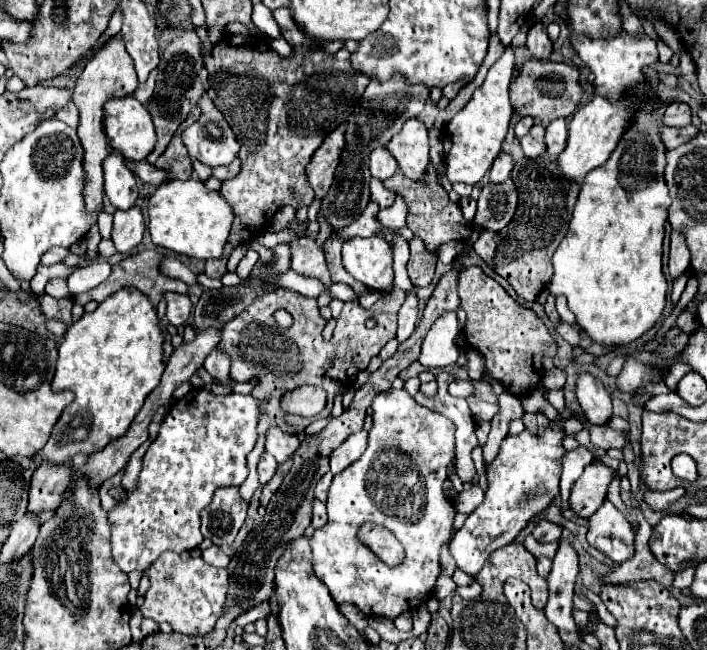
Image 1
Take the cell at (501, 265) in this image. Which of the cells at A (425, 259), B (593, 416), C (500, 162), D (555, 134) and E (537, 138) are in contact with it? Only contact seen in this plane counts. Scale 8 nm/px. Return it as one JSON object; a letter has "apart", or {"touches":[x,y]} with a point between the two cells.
{"A":"apart","B":"apart","C":{"touches":[513,167]},"D":{"touches":[551,154]},"E":{"touches":[533,158]}}

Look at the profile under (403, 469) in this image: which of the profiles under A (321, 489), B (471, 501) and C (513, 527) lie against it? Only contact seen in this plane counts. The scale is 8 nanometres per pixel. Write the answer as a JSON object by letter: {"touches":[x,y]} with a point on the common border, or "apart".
{"A":{"touches":[328,488]},"B":{"touches":[454,506]},"C":{"touches":[452,536]}}

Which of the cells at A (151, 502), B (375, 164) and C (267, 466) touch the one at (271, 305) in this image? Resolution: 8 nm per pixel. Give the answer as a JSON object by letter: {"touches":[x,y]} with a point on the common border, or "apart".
{"A":{"touches":[253,447]},"B":"apart","C":{"touches":[257,468]}}

